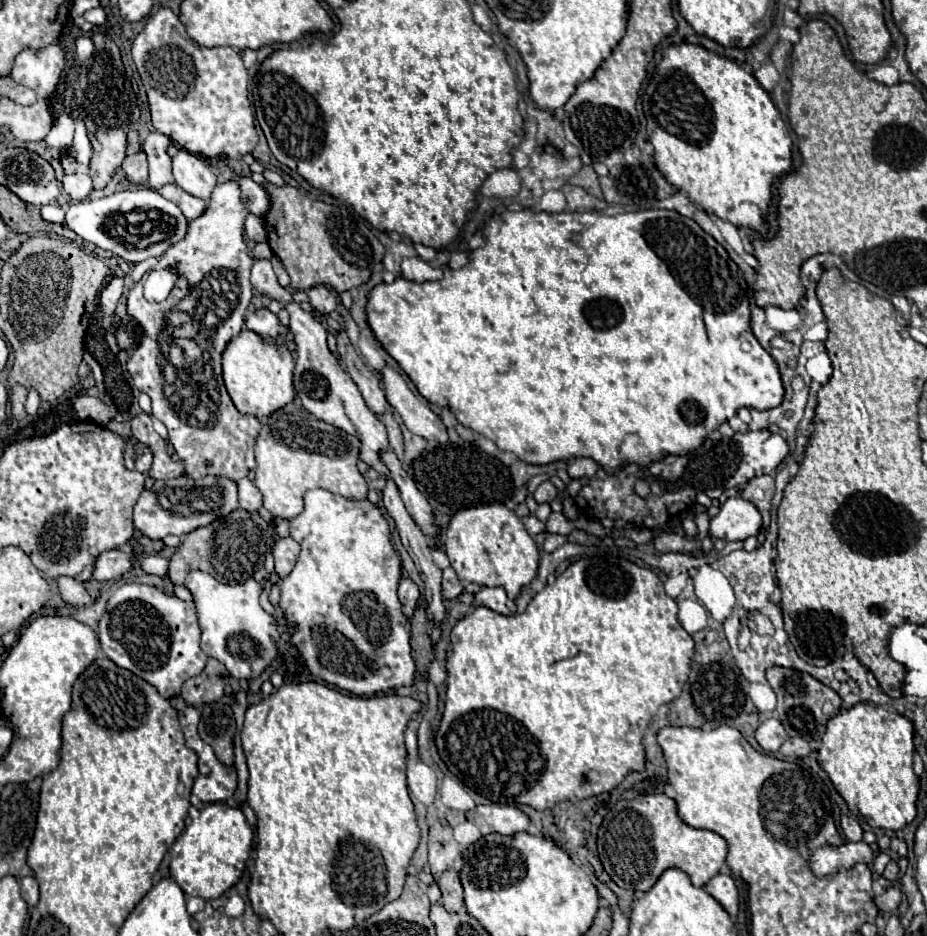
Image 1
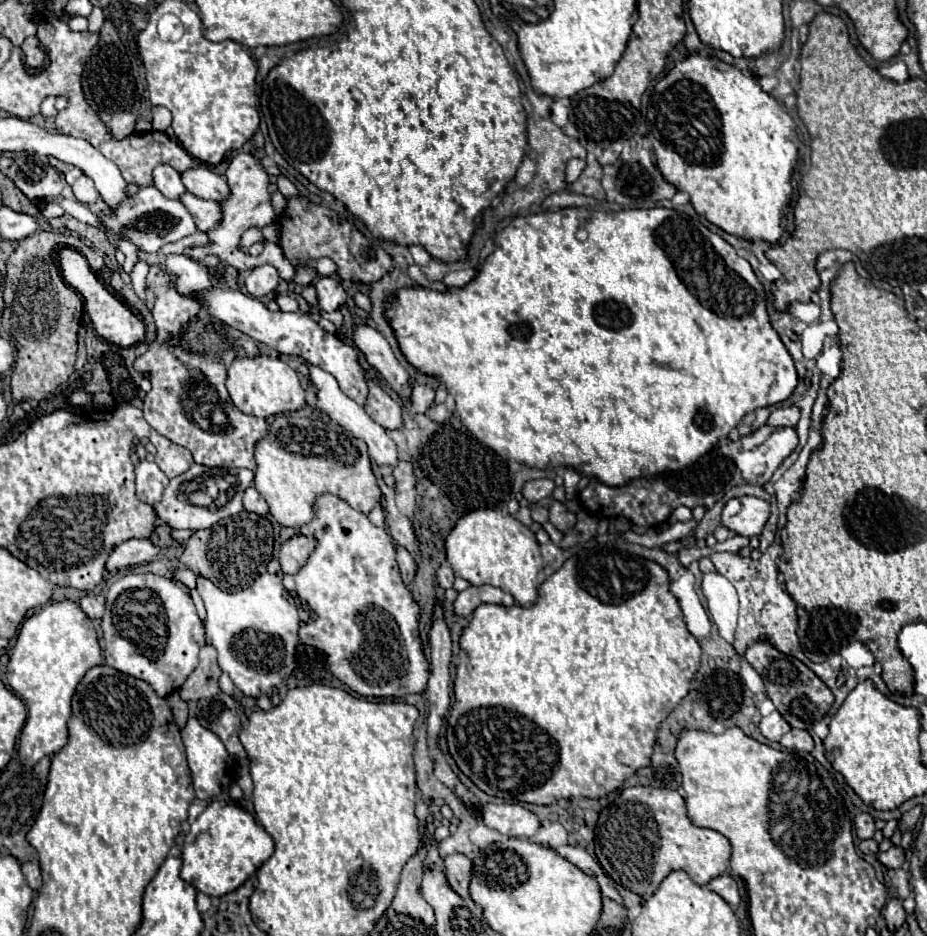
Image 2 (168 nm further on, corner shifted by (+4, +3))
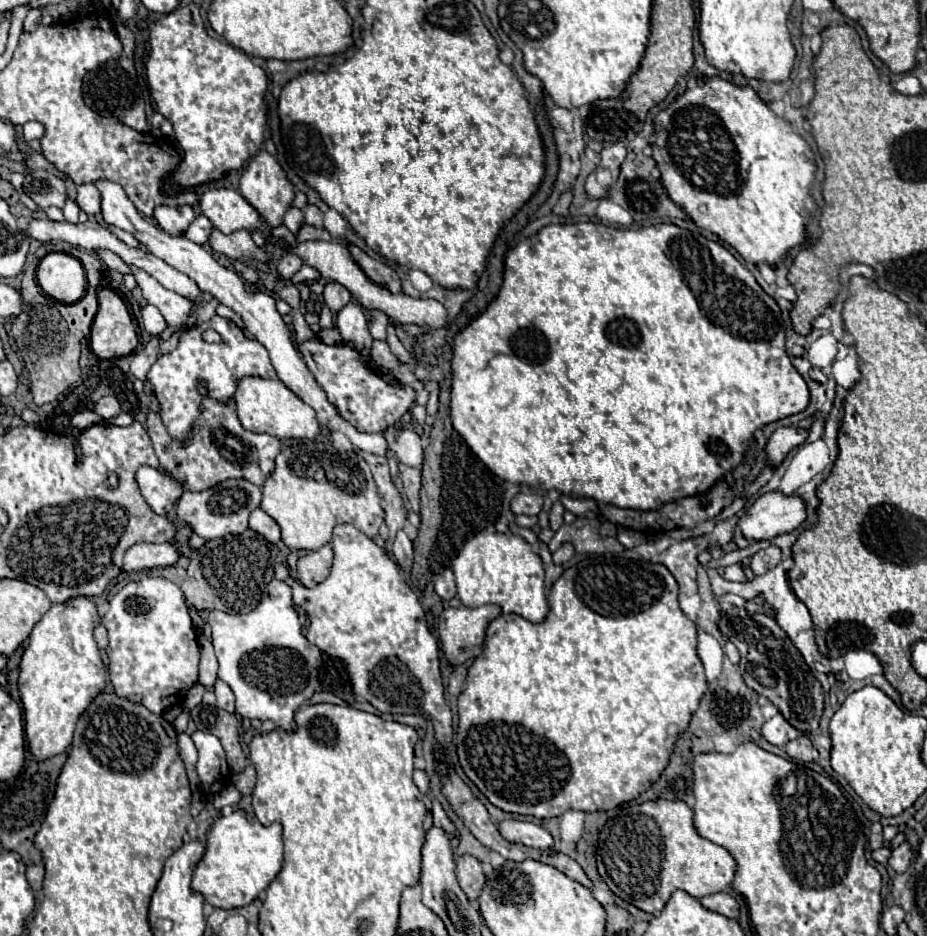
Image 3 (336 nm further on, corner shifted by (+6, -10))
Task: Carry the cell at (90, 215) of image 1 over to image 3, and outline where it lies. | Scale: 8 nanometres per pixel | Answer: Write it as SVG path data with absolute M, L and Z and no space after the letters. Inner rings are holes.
M200 214L200 216L196 216L196 218L192 220L192 224L190 224L180 236L188 238L188 240L192 240L192 242L196 242L196 244L204 244L206 238L208 238L208 234L210 234L210 230L212 230L210 220Z

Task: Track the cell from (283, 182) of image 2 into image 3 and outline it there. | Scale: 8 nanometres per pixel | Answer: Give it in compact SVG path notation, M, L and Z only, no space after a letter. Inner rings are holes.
M306 204L306 206L302 208L302 212L304 212L304 222L306 222L306 224L322 226L322 212L320 212L316 206Z

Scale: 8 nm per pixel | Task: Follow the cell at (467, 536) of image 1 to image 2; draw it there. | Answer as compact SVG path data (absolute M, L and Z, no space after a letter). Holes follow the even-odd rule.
M480 509L480 511L472 511L472 513L464 515L454 525L454 529L450 531L450 535L446 539L446 555L448 555L448 561L450 561L456 577L466 579L470 585L474 585L474 587L494 585L498 589L504 589L522 607L532 607L536 603L538 573L544 567L544 561L540 555L540 545L538 545L534 533L526 525L518 523L518 519L514 519L512 515L502 515L500 509Z

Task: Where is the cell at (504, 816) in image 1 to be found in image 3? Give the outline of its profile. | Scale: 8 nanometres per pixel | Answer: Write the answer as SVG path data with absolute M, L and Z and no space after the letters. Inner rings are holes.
M508 819L498 822L498 832L504 840L514 844L524 844L530 848L552 848L552 836L542 826L536 826L532 822L520 822L520 820Z

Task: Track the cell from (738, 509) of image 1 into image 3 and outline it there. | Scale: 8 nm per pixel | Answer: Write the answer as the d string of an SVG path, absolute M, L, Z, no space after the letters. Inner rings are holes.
M770 492L760 496L738 520L738 530L746 540L772 540L778 534L796 530L806 518L804 502L798 496Z

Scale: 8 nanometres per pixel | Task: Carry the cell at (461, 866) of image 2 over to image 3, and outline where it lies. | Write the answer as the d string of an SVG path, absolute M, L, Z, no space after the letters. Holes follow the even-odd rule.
M460 856L456 860L456 876L458 876L460 888L466 892L470 904L476 908L478 894L484 886L484 880L486 880L480 860L476 860L474 856Z

